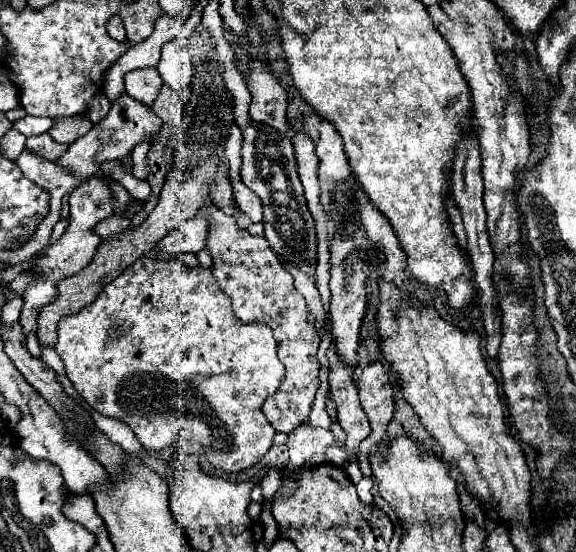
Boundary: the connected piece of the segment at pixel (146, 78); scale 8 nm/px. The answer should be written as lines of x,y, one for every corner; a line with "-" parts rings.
142,68
142,70
128,72
124,76
124,84
126,84
126,92
130,98
150,106
156,100
164,80
160,78
156,68

